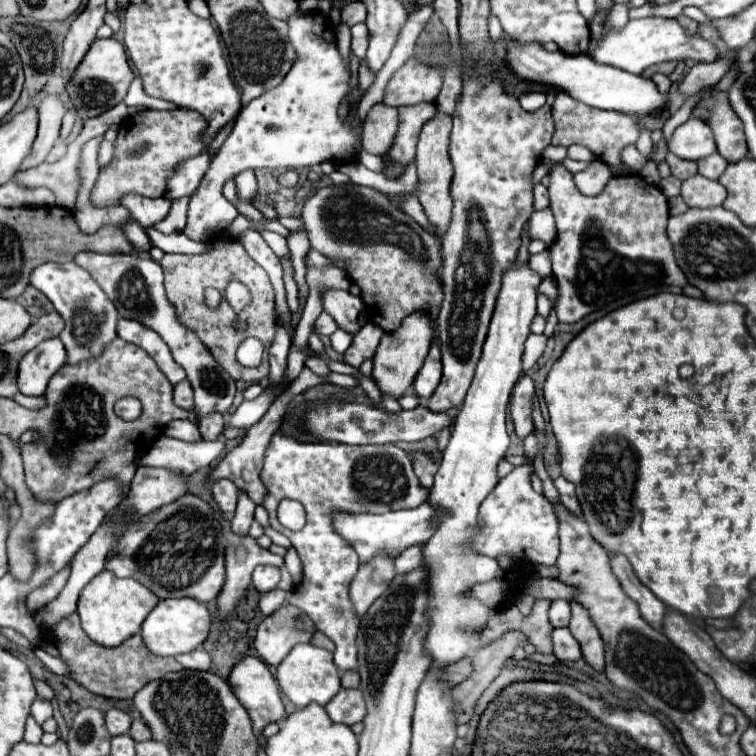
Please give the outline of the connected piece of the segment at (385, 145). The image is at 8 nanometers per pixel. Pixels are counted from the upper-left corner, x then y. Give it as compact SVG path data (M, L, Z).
M375 104L363 124L363 148L371 154L385 156L397 132L397 108Z

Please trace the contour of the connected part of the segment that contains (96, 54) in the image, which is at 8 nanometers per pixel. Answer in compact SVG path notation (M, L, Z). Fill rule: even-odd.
M115 38L95 40L93 46L89 48L85 60L77 68L77 74L69 80L67 94L69 94L71 104L77 110L85 110L87 116L99 116L101 112L123 102L133 78L135 78L135 74L133 74L129 62L127 62L125 46Z

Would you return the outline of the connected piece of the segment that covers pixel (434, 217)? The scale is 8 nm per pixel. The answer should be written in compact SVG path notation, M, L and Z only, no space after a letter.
M437 112L433 120L429 120L423 126L423 132L419 136L419 146L417 146L417 198L423 204L423 210L429 218L429 222L437 228L435 238L439 240L441 234L447 230L449 220L451 220L451 178L453 178L453 166L449 160L449 134L451 134L451 118Z

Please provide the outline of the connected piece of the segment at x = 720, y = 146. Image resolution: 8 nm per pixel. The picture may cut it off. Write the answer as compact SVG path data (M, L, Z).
M705 88L705 96L703 100L695 106L693 114L701 120L707 120L713 134L715 134L715 142L717 142L717 152L727 160L727 162L737 162L747 158L747 144L745 144L745 134L743 134L743 122L737 118L737 114L733 112L733 108L729 106L727 94L721 92L707 92L709 88Z

